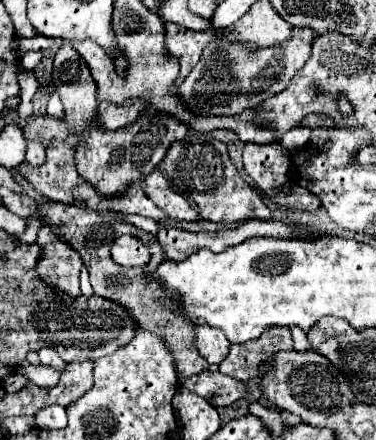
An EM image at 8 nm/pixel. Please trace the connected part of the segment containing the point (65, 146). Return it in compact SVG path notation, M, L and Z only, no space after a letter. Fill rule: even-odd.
M71 135L67 141L57 141L47 147L47 159L39 167L27 165L23 161L21 175L33 183L37 193L47 195L51 201L75 203L71 189L79 183L79 173L73 163L73 147L79 143L79 137Z

